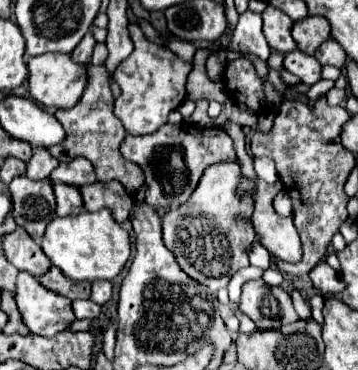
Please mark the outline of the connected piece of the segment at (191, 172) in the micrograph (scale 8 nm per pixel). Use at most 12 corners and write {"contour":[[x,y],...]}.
{"contour":[[164,125],[120,153],[146,175],[146,203],[176,209],[204,169],[238,163],[222,127]]}

